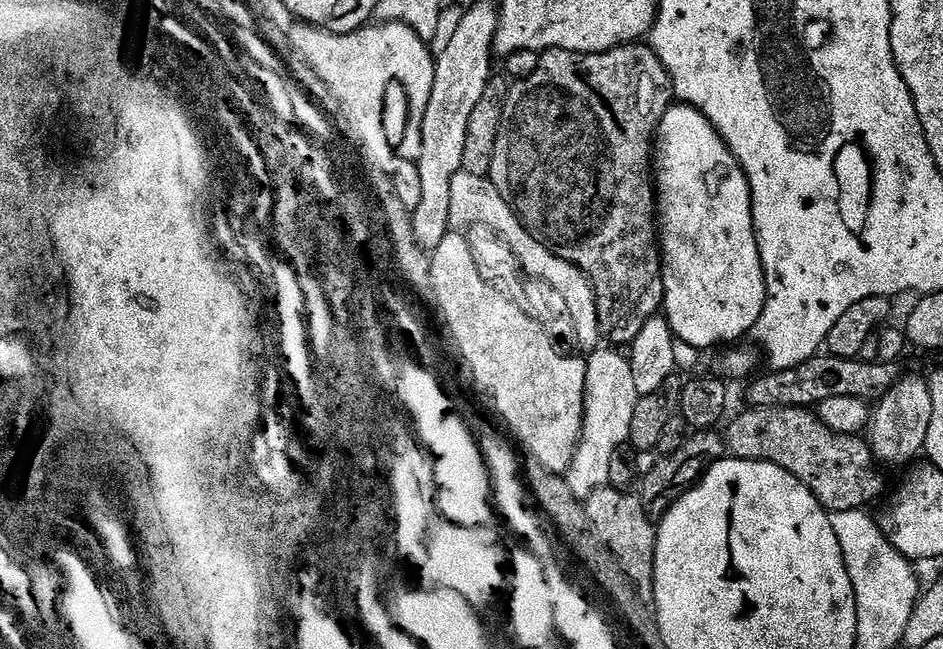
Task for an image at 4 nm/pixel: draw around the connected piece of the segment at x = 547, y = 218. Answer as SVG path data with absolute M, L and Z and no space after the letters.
M633 42L621 44L619 48L612 48L608 52L567 52L550 48L539 53L540 61L533 73L517 79L511 85L505 108L502 110L501 126L494 145L493 166L490 175L492 185L506 198L506 202L514 210L514 214L522 222L522 226L546 250L550 250L558 258L578 266L588 275L592 289L596 291L596 305L598 306L598 326L601 337L608 340L609 345L631 345L638 334L642 334L642 326L650 322L650 318L657 315L664 306L664 273L662 271L662 253L658 239L658 209L656 206L656 189L654 187L654 141L656 127L664 117L664 111L670 107L670 97L673 95L672 79L662 66L658 54L647 43Z

